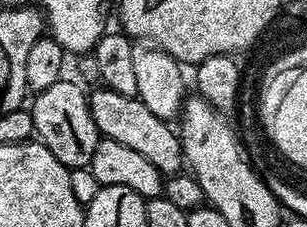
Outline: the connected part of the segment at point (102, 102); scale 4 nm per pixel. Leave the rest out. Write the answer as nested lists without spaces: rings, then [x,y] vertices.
[[[104,86],[90,91],[88,98],[95,126],[104,139],[114,140],[138,154],[143,154],[143,158],[147,158],[147,162],[151,162],[151,166],[155,166],[155,170],[159,170],[162,177],[176,176],[182,171],[181,138],[170,121],[155,118],[155,114],[151,114],[151,110],[147,110],[141,100],[115,94]]]

